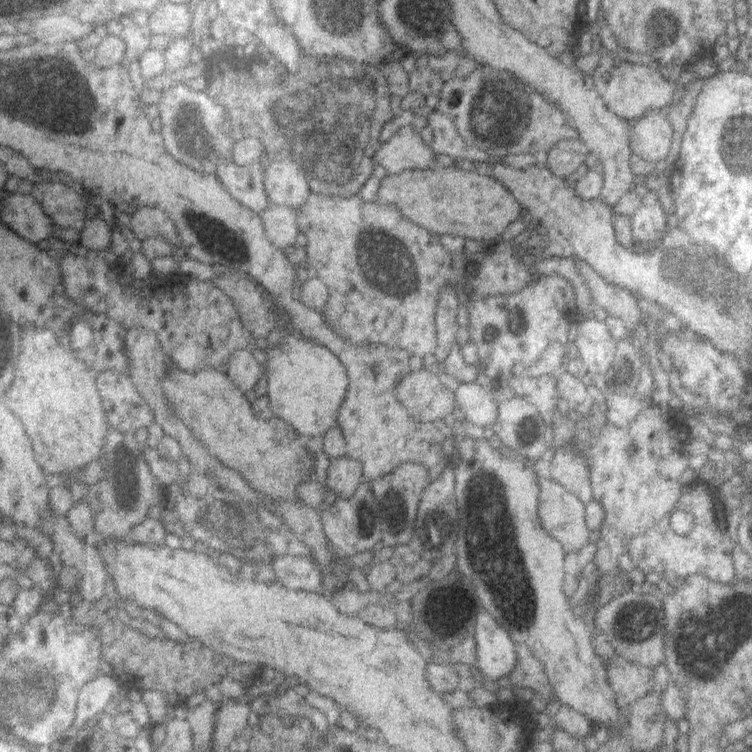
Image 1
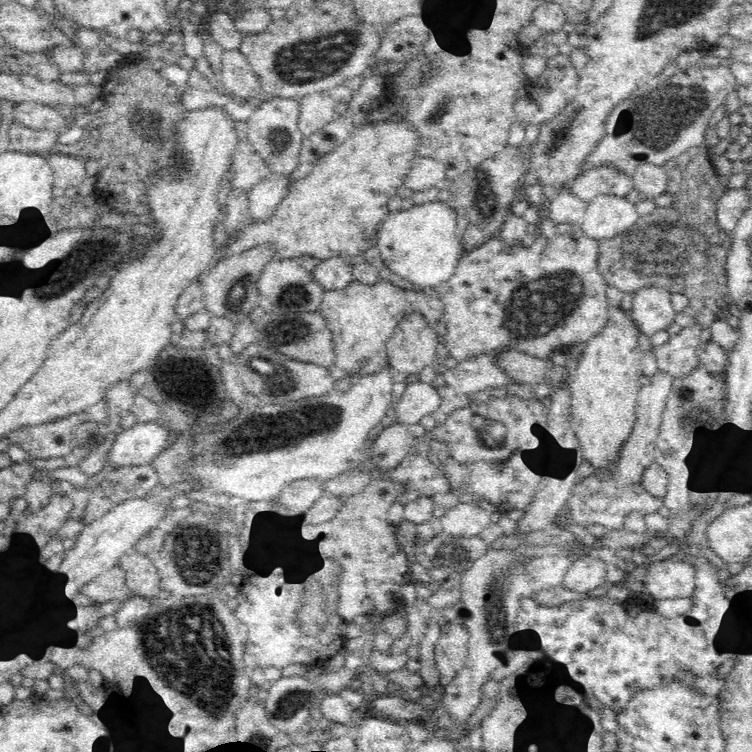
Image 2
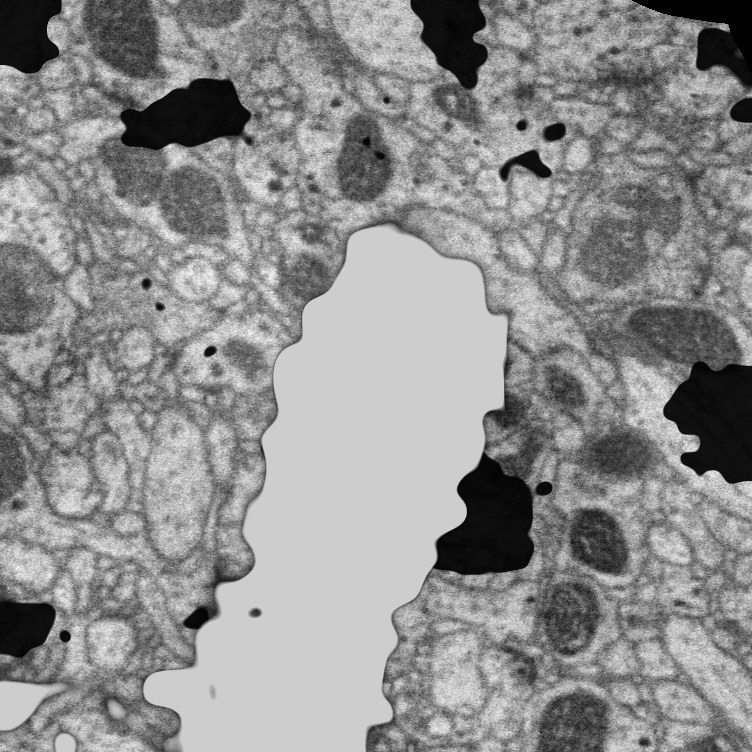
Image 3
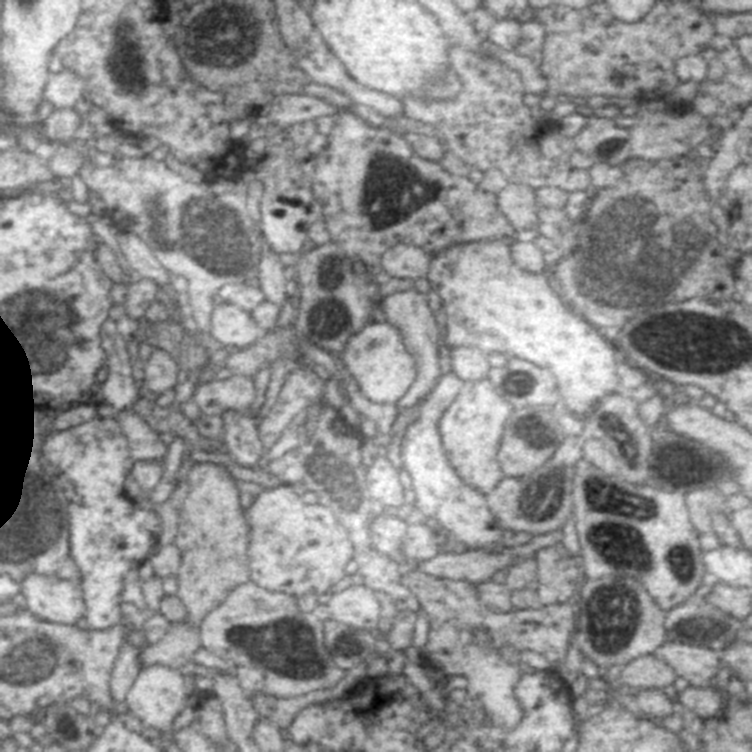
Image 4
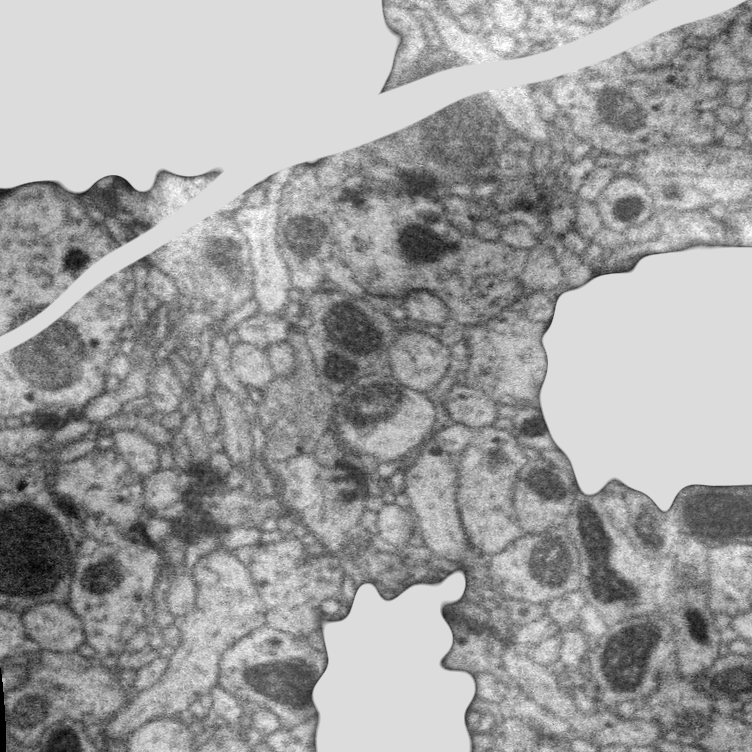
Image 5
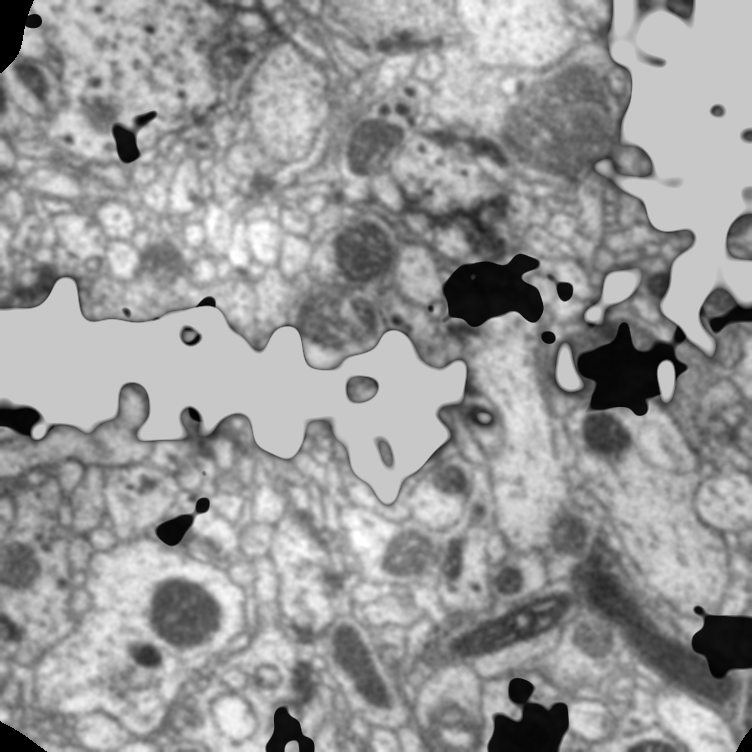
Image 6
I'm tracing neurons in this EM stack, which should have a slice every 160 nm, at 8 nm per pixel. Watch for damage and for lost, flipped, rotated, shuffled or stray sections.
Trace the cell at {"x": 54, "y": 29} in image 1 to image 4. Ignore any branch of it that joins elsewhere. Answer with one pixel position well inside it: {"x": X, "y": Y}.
{"x": 63, "y": 89}

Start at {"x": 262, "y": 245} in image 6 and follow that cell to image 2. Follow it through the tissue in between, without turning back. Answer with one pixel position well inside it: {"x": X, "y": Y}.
{"x": 609, "y": 217}

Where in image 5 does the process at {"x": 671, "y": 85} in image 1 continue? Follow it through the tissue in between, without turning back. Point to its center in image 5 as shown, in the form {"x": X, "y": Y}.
{"x": 53, "y": 626}

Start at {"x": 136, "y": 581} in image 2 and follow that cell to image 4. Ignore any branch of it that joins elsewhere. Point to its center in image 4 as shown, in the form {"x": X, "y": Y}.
{"x": 651, "y": 674}

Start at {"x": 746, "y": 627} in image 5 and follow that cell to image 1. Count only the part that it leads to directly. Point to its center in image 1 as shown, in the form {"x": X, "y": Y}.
{"x": 496, "y": 658}

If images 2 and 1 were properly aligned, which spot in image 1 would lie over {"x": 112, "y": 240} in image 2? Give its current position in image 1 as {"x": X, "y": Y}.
{"x": 300, "y": 684}

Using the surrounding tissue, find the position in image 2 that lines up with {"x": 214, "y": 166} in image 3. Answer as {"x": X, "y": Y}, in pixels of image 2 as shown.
{"x": 593, "y": 113}

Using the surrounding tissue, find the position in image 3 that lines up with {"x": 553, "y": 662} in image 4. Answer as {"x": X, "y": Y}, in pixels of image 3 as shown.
{"x": 506, "y": 645}

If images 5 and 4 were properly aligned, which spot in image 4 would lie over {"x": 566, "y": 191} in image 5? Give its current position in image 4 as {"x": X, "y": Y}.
{"x": 542, "y": 141}

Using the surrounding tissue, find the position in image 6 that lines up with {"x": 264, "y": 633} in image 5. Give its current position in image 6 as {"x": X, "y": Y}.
{"x": 140, "y": 456}

